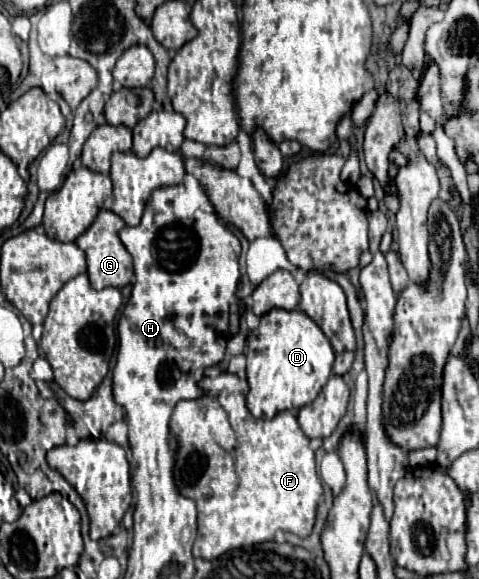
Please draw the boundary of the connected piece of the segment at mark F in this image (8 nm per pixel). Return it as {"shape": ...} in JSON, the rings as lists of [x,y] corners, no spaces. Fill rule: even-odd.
{"shape":[[[222,372],[214,378],[206,376],[204,380],[200,380],[200,388],[206,390],[206,396],[202,396],[200,400],[182,400],[180,404],[176,404],[174,414],[172,414],[172,432],[176,432],[176,438],[180,440],[180,452],[176,458],[176,484],[178,484],[180,492],[184,492],[184,496],[192,496],[198,506],[198,536],[196,536],[196,544],[194,544],[194,556],[204,558],[204,560],[214,560],[232,548],[244,548],[244,546],[272,540],[276,530],[286,530],[286,532],[298,534],[298,536],[310,536],[314,522],[316,522],[316,508],[318,508],[318,502],[322,496],[322,482],[316,474],[314,450],[310,448],[310,440],[302,432],[296,416],[290,410],[284,410],[284,412],[276,414],[272,420],[254,418],[250,414],[250,410],[246,408],[248,382],[236,374]]]}

